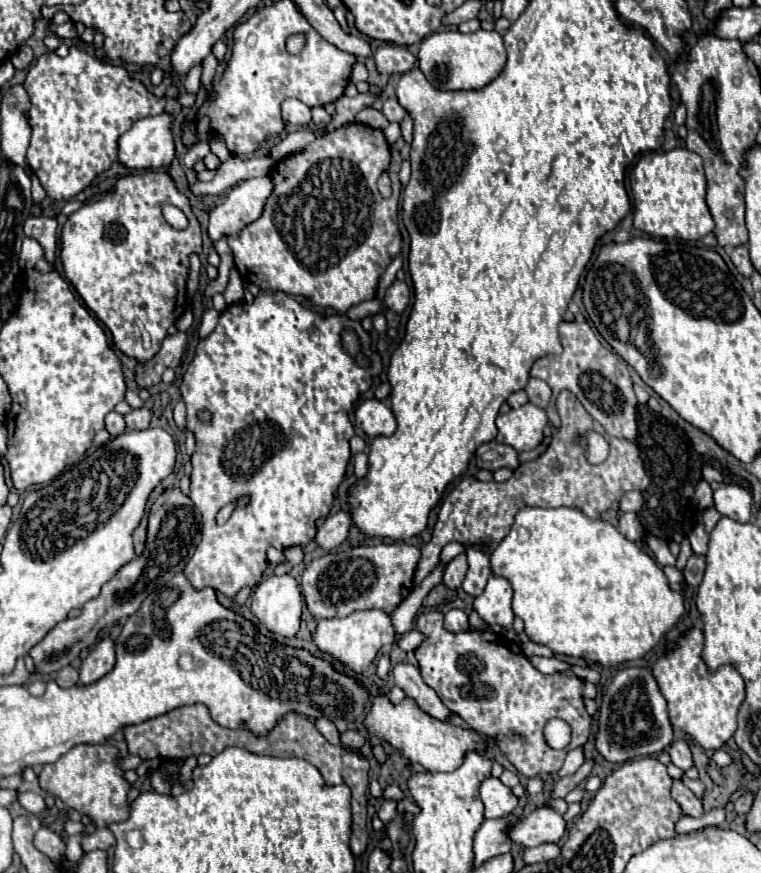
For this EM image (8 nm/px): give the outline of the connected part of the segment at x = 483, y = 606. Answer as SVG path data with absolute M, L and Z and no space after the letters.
M491 576L485 586L485 592L475 598L473 608L487 624L503 626L505 634L513 622L511 602L513 602L513 588L509 580L503 576Z

